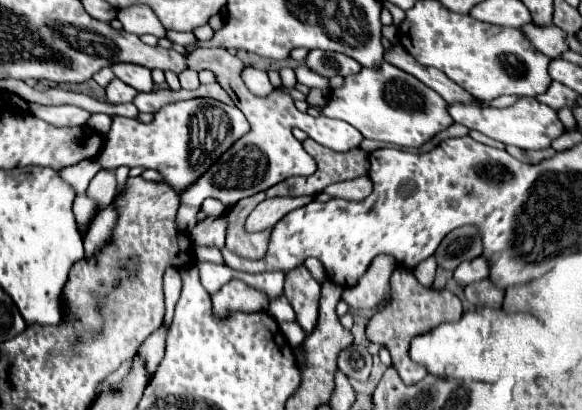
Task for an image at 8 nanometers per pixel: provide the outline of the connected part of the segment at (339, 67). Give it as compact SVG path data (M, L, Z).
M319 49L309 51L309 55L305 59L305 65L311 71L315 71L321 77L327 77L327 79L331 79L335 75L343 75L345 77L345 75L353 75L353 73L361 71L361 65L355 59L351 59L347 55L341 55L341 53L319 51Z

